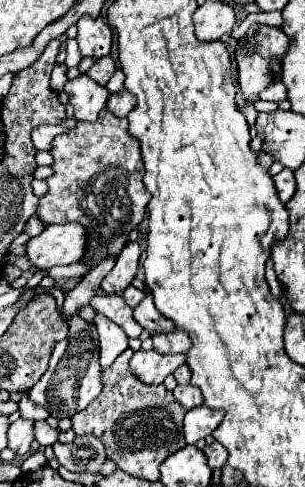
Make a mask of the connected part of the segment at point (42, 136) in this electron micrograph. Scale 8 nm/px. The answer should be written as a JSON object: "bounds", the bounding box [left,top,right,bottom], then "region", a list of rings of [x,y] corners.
{"bounds":[33,126,65,150],"region":[[[39,126],[33,130],[33,144],[37,150],[51,150],[51,142],[57,134],[65,132],[63,126]]]}

